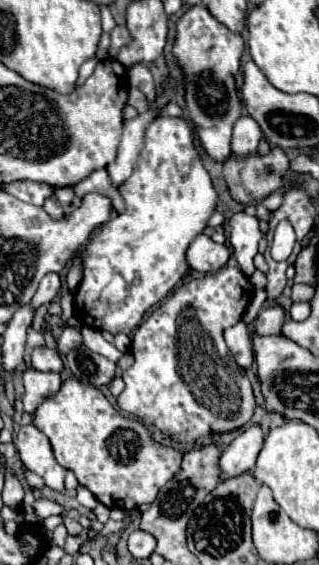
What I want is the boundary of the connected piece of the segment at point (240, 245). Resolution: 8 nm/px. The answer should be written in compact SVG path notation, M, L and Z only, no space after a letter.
M235 213L229 219L229 241L231 241L231 249L233 249L233 257L237 259L241 271L245 275L253 275L255 265L253 265L253 257L257 253L257 245L259 239L263 237L263 233L259 231L259 221L257 217L251 217L247 213Z

